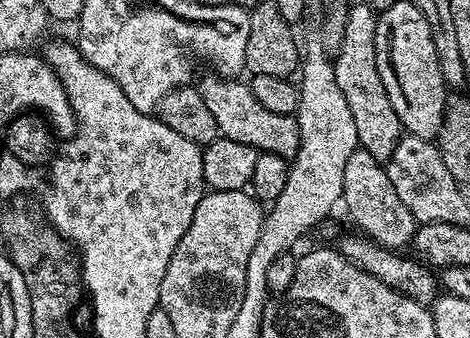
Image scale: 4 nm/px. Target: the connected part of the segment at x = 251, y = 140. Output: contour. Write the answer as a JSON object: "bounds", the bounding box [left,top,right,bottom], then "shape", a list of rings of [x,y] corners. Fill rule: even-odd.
{"bounds":[199,74,301,161],"shape":[[[220,74],[205,76],[199,83],[199,91],[203,102],[207,102],[207,110],[215,118],[218,133],[231,142],[243,142],[243,146],[256,148],[258,152],[270,152],[292,161],[297,155],[297,147],[301,145],[299,126],[293,116],[275,114],[267,110],[267,106],[259,106],[255,94],[251,94],[248,83],[237,78],[226,78]]]}

